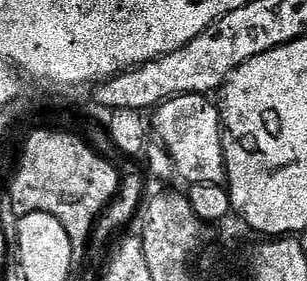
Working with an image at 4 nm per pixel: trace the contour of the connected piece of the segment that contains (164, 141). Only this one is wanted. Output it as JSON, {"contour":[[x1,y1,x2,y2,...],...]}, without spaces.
{"contour":[[181,95,175,99,164,101,152,111,152,131,158,134,157,142,167,151,170,159,174,162,174,175,182,178,186,185,195,183,196,185,216,185,217,183,225,184,226,182,226,158,224,157,224,145,222,144,222,113,217,102,209,103,211,100,204,95]]}

